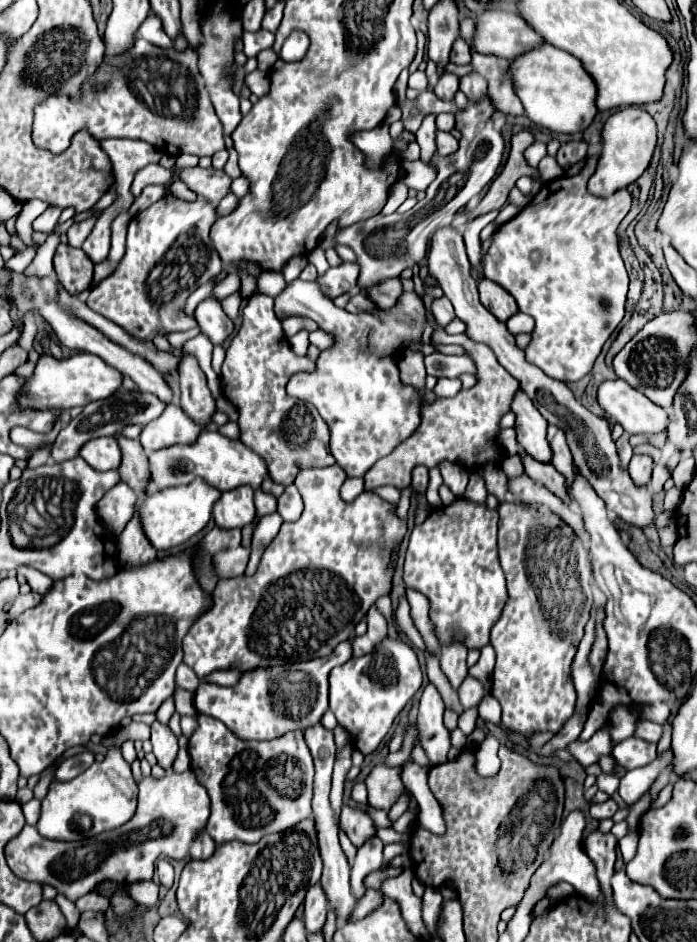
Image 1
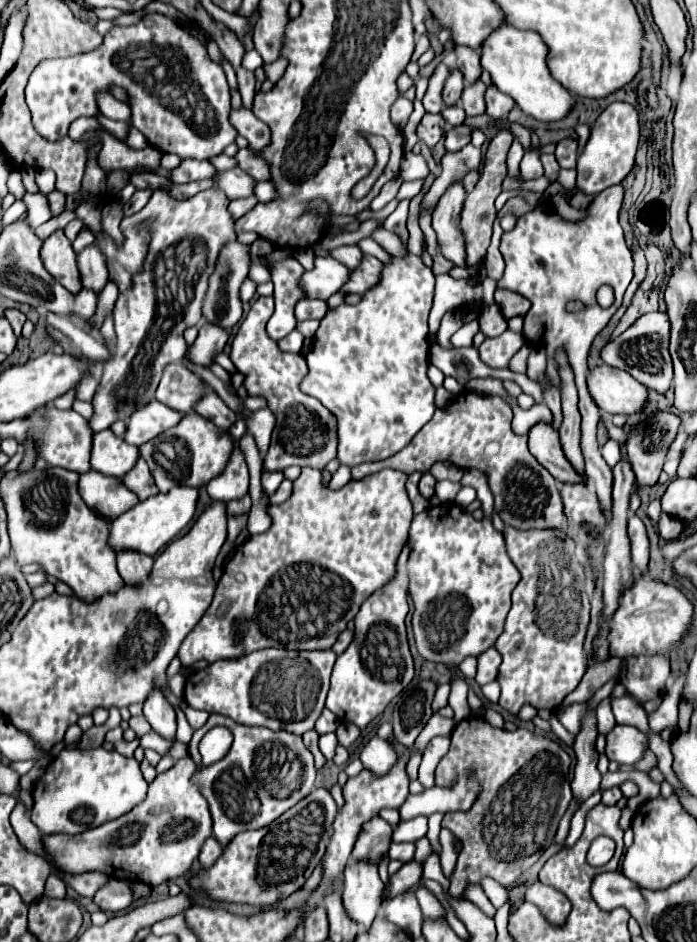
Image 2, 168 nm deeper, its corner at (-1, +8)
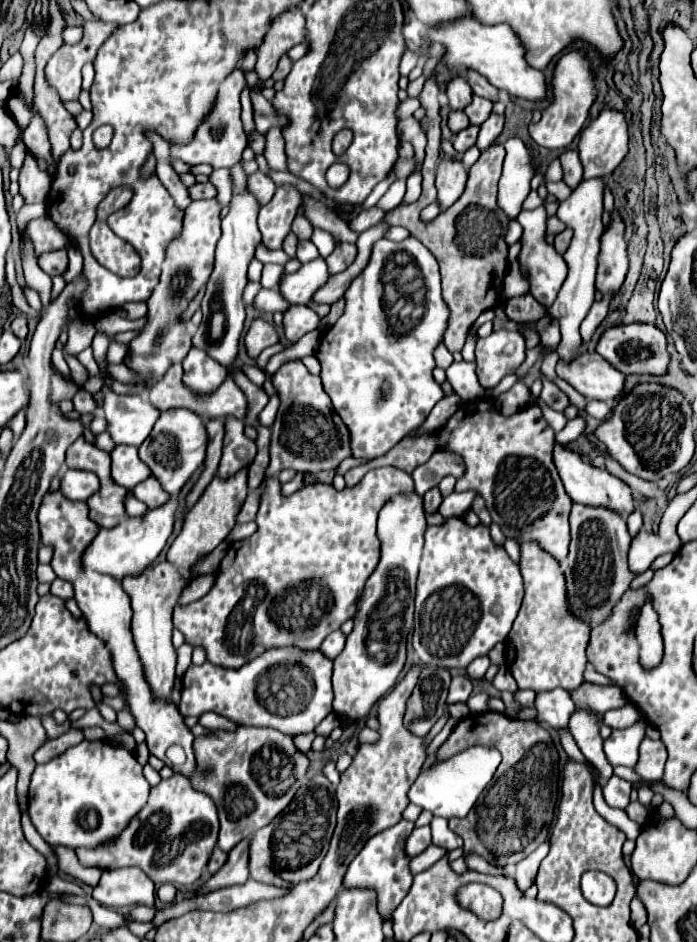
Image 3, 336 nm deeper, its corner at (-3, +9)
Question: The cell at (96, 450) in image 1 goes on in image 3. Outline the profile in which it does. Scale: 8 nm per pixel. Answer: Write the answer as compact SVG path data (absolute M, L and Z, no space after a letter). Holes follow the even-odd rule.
M118 444L114 446L110 456L112 456L112 480L116 484L132 490L136 484L148 478L150 470L148 466L144 466L144 462L140 462L136 446Z

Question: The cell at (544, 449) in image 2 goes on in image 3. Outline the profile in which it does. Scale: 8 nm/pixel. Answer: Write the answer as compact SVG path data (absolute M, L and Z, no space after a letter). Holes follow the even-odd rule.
M560 442L554 444L552 458L554 458L554 464L558 468L558 474L562 478L562 484L566 488L568 496L574 502L592 504L592 506L608 506L608 508L612 508L612 510L616 510L620 514L630 514L634 510L634 500L632 500L630 488L620 478L612 476L608 470L602 470L602 468L594 468L594 466L584 464L576 452L568 450Z

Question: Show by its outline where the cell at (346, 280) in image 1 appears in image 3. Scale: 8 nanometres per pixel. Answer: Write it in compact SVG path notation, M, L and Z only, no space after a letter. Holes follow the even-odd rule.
M316 258L308 264L302 264L294 274L286 274L280 284L282 296L290 304L306 304L330 278L328 264L324 258Z

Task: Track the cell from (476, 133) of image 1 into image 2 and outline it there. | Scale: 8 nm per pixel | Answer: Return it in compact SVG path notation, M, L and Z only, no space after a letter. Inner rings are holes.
M466 145L462 151L458 153L448 153L442 157L442 173L436 177L436 181L432 183L430 191L426 193L422 207L434 209L440 195L456 181L462 181L464 175L470 169L480 169L482 167L482 149L476 149L474 145Z

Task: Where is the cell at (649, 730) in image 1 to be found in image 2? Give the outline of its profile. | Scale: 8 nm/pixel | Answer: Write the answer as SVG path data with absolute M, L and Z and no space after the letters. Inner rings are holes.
M612 697L610 703L612 703L612 711L614 711L614 717L616 717L618 723L634 725L640 731L648 729L646 711L644 711L644 707L640 703L636 703L630 697Z

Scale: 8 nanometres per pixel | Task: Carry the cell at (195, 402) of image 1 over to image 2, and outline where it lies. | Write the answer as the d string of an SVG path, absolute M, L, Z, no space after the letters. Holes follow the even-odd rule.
M206 393L198 405L194 407L194 411L206 419L210 419L216 427L220 427L222 431L228 431L230 425L236 421L236 413L232 409L226 407L226 403L216 395L216 393Z

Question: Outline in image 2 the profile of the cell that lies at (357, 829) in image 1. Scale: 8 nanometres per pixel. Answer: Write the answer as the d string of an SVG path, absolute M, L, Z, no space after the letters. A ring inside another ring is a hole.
M380 817L368 821L364 825L358 841L356 841L356 847L352 851L352 859L354 861L368 861L368 863L378 865L390 849L392 831L394 831L394 827Z

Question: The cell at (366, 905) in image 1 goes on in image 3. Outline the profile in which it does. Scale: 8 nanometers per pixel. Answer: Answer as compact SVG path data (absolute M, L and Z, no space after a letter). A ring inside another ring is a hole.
M430 844L422 854L414 856L414 858L410 860L410 872L416 876L416 874L420 874L420 872L432 868L432 866L434 866L434 864L444 856L444 854L446 854L444 848Z

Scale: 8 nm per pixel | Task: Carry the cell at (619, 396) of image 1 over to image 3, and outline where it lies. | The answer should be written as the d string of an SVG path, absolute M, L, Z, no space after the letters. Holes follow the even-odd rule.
M580 354L572 364L558 362L556 372L570 382L582 396L602 402L614 402L622 396L626 376L618 372L600 354Z

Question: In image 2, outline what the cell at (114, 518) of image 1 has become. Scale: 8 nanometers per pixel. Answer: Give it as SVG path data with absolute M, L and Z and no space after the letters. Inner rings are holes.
M98 471L80 475L78 493L82 495L84 503L106 521L114 521L118 515L126 513L139 502L138 497L126 489L120 479L102 475Z

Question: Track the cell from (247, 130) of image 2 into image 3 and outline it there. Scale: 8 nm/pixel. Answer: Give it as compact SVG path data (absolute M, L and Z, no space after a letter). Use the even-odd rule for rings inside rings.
M272 128L266 134L264 158L272 170L286 170L286 154L284 154L284 138L280 128Z

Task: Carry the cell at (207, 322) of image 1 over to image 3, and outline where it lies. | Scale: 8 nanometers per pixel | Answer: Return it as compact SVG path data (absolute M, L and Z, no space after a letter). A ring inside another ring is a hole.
M192 346L186 358L182 360L184 368L184 384L192 388L194 392L212 392L224 378L228 376L228 370L216 362L206 350Z

